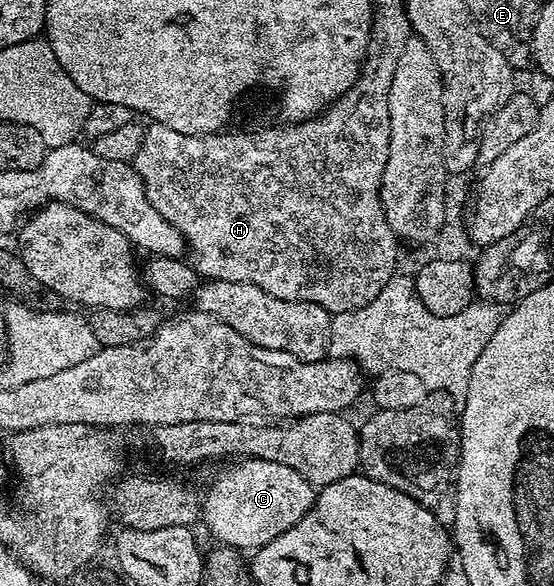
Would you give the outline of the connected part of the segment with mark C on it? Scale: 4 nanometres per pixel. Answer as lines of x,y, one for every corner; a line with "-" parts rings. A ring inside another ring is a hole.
241,459
237,468
232,468
228,476
220,476
202,496
202,524
208,527
210,535
221,545
237,550
255,550
263,544
270,543
278,534
282,534
297,524
312,509
317,489
312,487
298,470
290,470
290,466
282,466
282,462
266,462
265,460

